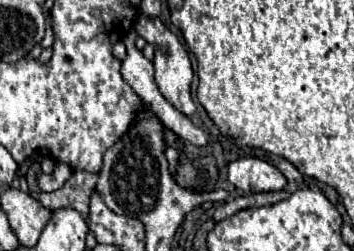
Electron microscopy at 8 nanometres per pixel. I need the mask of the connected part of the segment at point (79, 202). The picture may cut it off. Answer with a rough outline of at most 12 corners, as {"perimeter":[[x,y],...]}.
{"perimeter":[[75,172],[63,188],[43,192],[39,202],[89,212],[95,172]]}

